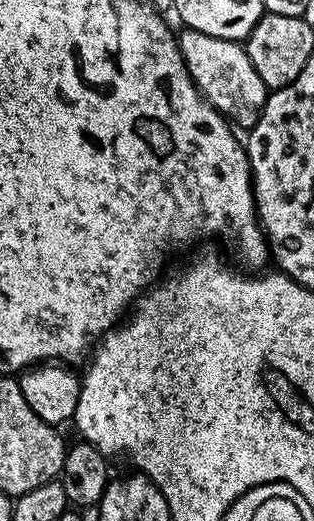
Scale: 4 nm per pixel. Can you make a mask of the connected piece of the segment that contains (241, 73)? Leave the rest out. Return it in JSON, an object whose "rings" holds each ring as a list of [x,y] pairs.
{"rings":[[[191,28],[179,31],[177,37],[184,66],[192,82],[202,91],[202,97],[239,129],[253,128],[266,104],[268,89],[264,86],[260,74],[256,74],[256,66],[252,66],[245,47],[237,40],[212,38]]]}

